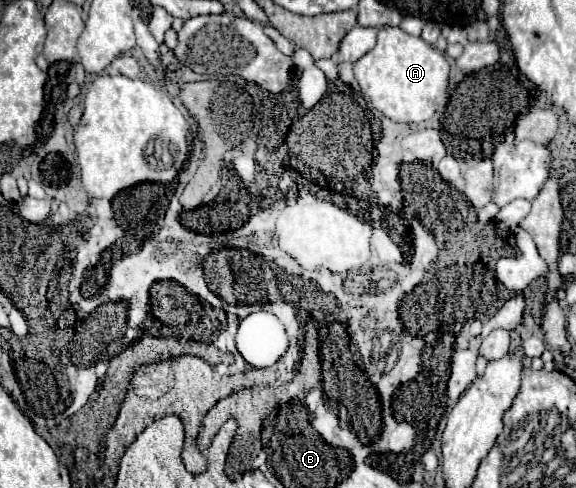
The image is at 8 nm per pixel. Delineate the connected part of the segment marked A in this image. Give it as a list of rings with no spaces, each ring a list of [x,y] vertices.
[[[382,27],[372,51],[354,63],[360,89],[372,105],[394,123],[424,123],[448,101],[450,63],[444,51],[404,33],[400,27]]]

